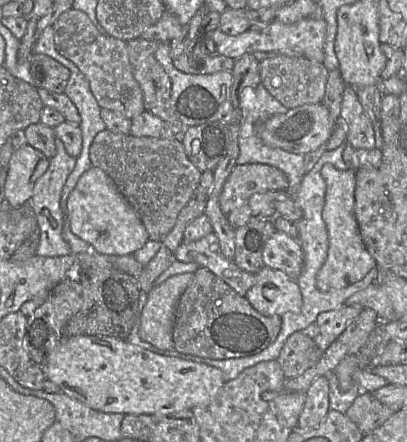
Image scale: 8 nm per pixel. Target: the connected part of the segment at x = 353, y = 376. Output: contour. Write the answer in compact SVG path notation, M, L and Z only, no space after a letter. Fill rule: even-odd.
M358 355L345 357L333 372L336 374L340 390L343 392L356 384L362 391L373 393L388 384L386 379L374 374L370 367L362 366Z

